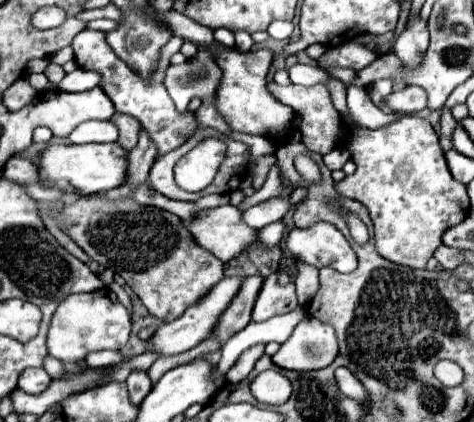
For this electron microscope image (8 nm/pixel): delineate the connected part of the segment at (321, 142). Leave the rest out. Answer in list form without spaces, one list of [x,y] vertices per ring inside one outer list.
[[[270,83],[268,89],[272,91],[272,95],[282,101],[284,105],[290,105],[294,111],[302,113],[302,125],[300,125],[300,133],[302,133],[302,143],[314,151],[314,153],[320,153],[320,155],[326,155],[330,153],[334,147],[340,145],[338,137],[344,139],[348,127],[344,125],[340,113],[334,109],[332,105],[332,99],[330,99],[330,93],[326,87],[322,85],[316,85],[316,87],[298,87],[298,85],[290,85],[290,87],[280,87],[276,83]]]

